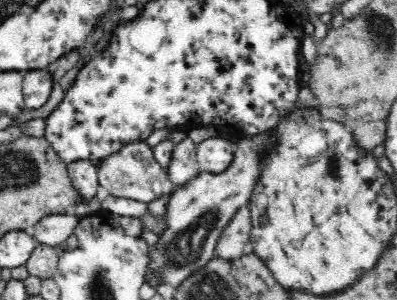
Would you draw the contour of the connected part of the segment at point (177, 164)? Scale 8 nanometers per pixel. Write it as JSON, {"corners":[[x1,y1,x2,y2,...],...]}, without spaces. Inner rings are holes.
{"corners":[[189,137,174,145,168,170,168,178,174,187,187,184,202,172,196,149,197,144]]}

